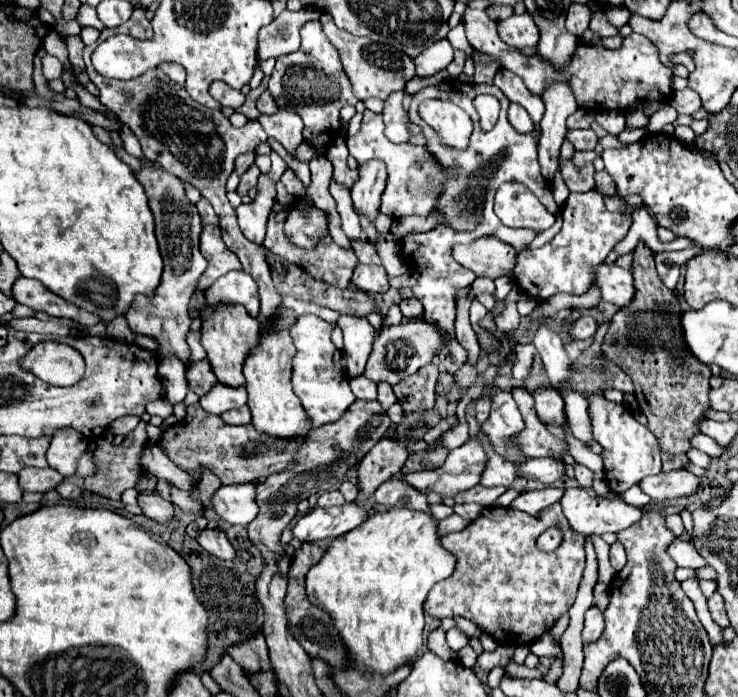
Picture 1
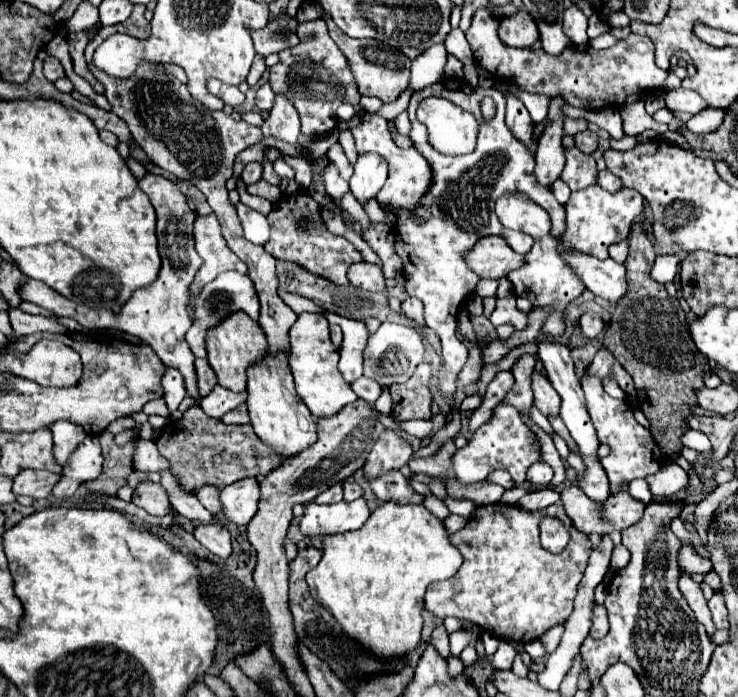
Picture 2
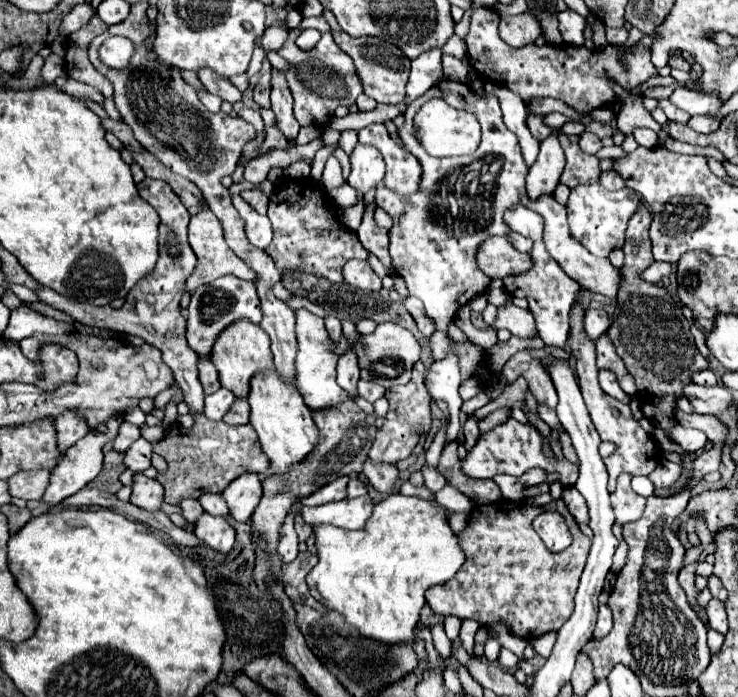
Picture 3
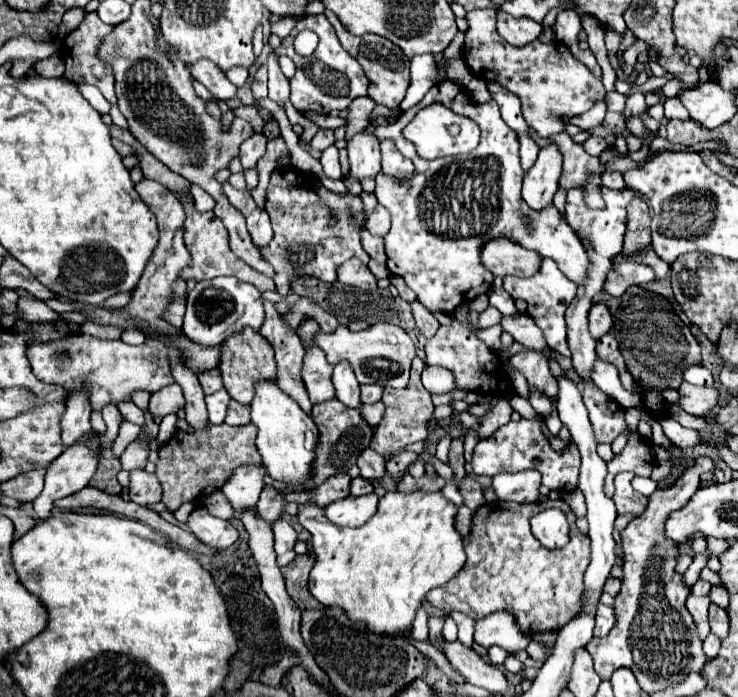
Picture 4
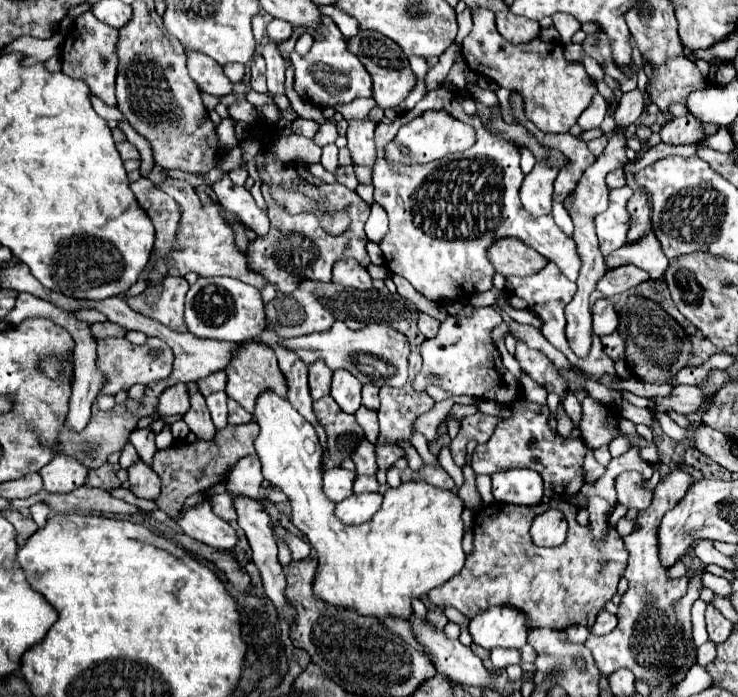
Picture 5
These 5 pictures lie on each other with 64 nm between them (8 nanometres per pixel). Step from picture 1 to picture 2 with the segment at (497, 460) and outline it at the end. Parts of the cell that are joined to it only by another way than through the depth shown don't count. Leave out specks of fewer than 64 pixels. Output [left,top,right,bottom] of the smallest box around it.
[488,470,516,490]

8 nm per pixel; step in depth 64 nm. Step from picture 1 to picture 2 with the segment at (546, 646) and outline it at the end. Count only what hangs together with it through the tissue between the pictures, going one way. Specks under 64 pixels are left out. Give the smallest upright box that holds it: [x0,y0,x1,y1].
[524,640,548,660]

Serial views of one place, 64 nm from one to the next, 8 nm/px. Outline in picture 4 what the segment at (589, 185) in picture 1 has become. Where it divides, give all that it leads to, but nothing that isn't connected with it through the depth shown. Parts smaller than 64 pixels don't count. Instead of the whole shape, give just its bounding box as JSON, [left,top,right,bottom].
[530,130,598,190]

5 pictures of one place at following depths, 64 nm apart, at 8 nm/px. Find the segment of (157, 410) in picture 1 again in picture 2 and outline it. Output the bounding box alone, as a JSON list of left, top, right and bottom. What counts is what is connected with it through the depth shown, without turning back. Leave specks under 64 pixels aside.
[142,398,170,418]

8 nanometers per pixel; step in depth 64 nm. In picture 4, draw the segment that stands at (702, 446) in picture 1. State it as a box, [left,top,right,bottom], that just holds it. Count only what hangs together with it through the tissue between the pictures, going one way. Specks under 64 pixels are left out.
[658,416,700,448]

